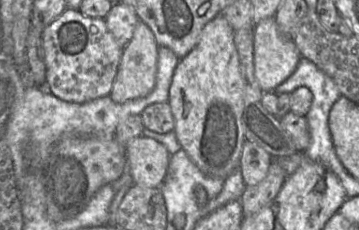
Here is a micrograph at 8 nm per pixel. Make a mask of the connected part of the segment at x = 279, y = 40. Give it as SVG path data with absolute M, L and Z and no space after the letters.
M274 17L254 25L254 74L264 92L273 92L290 77L300 59L294 40L281 32Z

